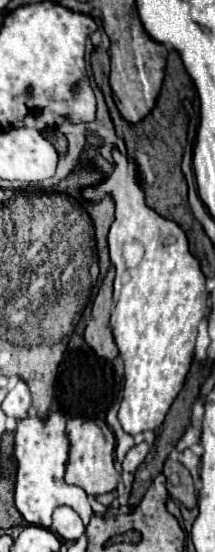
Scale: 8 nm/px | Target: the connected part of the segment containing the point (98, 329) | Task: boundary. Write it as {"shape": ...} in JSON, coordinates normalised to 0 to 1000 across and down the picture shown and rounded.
{"shape":[[[526,487],[498,495],[423,560],[423,582],[395,596],[405,625],[479,650],[535,650],[553,643],[507,596],[507,571],[526,560]]]}

